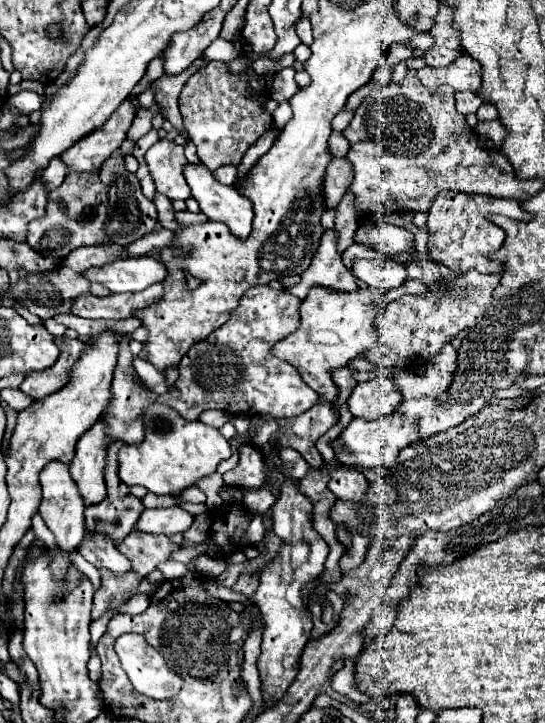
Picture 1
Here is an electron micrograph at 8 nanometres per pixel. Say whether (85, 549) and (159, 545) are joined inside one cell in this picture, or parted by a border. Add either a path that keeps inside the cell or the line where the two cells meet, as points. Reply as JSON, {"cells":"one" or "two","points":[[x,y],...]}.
{"cells":"two","points":[[116,546],[117,549],[124,556],[126,556],[128,560],[130,560],[130,562],[132,563],[133,571]]}

